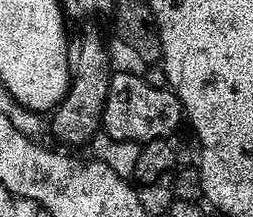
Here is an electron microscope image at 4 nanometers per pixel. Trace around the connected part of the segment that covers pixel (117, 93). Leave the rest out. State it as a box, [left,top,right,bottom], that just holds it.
[100,73,183,144]

